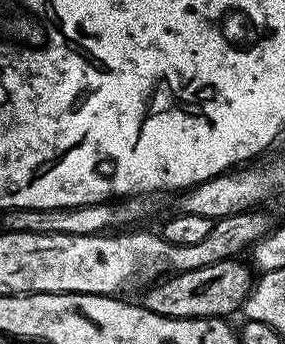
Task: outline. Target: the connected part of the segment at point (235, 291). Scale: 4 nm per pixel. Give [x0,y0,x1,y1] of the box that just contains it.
[140,260,252,319]

